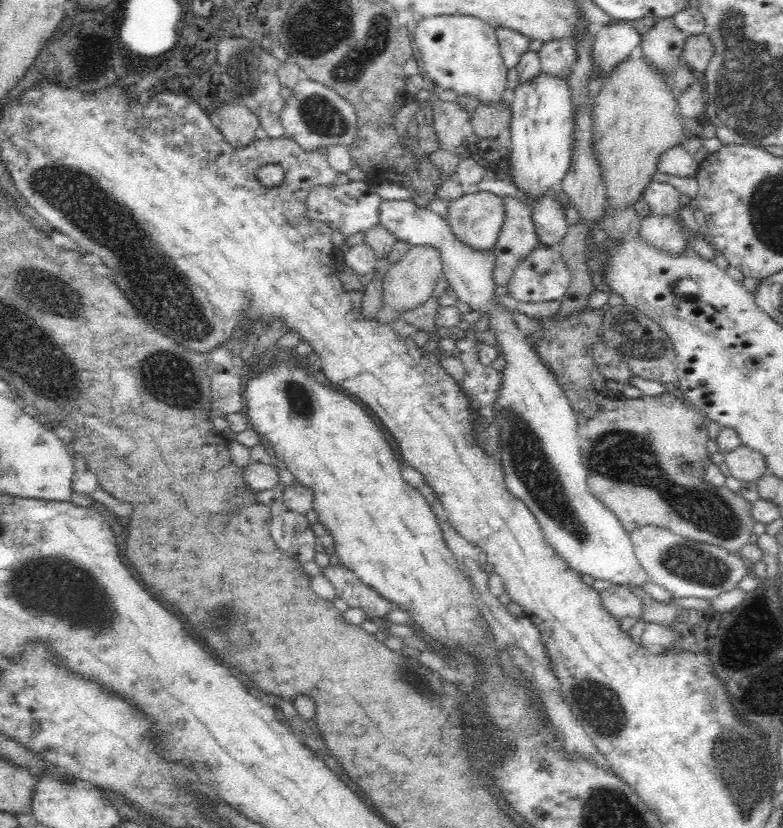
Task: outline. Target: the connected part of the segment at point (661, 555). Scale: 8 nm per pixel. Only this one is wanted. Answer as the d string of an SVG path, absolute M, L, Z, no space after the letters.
M647 525L629 533L635 553L642 568L647 572L651 582L658 584L677 598L704 598L712 600L718 598L722 592L738 588L746 574L753 574L751 565L742 558L740 552L732 552L715 544L706 544L694 540L682 539L670 530L653 525Z

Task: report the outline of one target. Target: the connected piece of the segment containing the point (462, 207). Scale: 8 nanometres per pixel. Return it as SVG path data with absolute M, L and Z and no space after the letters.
M488 191L466 193L449 204L447 222L466 246L492 249L504 220L503 198Z

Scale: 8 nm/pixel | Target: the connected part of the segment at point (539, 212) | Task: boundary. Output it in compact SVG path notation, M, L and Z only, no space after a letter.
M550 193L540 200L532 210L532 220L539 245L555 247L569 228L564 215L564 204L558 194Z

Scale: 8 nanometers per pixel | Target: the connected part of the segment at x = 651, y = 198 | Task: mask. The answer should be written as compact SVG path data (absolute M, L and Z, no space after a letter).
M652 181L642 194L642 198L650 208L650 214L671 217L672 214L678 212L680 195L678 189L670 183Z

